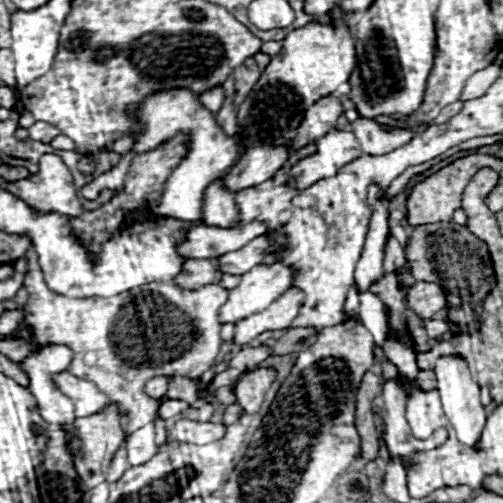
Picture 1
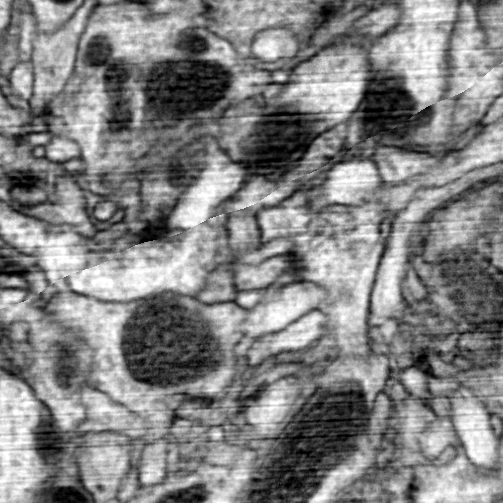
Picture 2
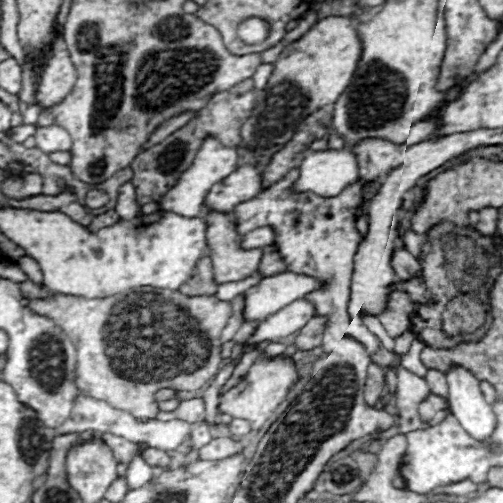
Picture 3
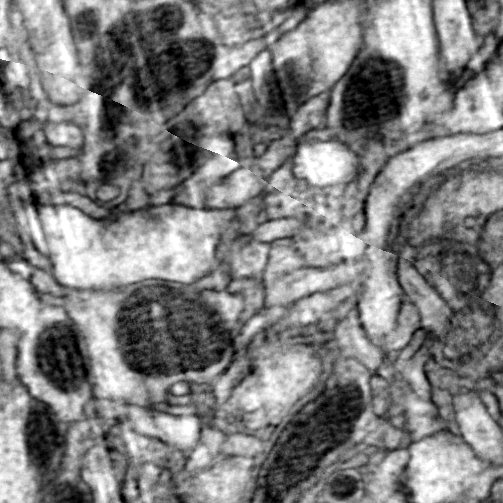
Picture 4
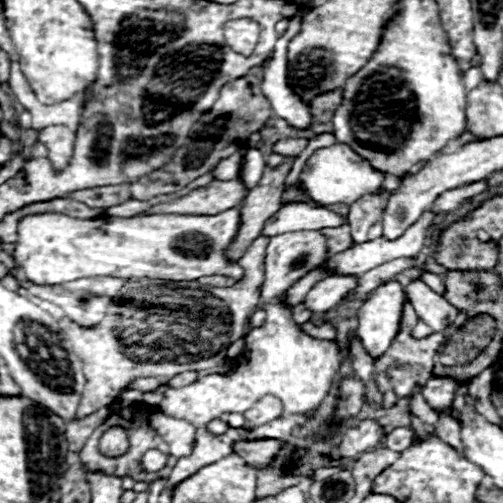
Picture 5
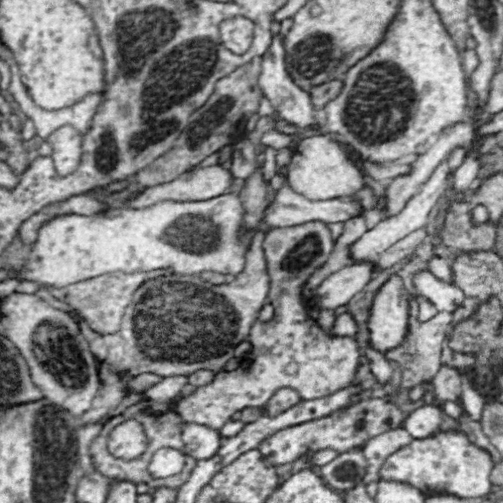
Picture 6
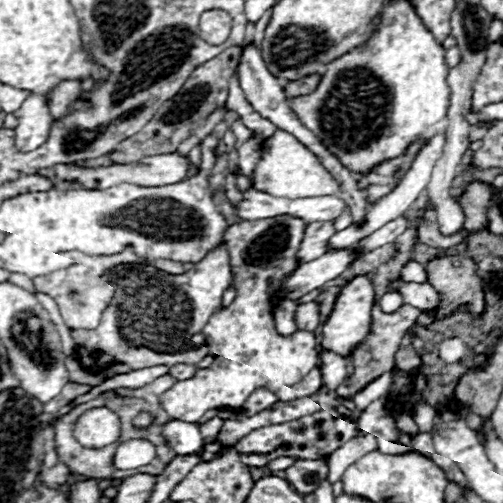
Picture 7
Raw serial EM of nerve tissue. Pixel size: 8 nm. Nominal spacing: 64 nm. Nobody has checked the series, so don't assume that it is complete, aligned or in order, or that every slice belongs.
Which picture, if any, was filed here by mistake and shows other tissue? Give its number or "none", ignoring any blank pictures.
none

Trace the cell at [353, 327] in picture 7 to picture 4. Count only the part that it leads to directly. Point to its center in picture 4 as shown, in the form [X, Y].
[383, 295]

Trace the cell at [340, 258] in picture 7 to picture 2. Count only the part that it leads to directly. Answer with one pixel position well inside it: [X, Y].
[301, 336]

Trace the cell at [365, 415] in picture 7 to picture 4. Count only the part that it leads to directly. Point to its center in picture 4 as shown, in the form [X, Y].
[342, 416]

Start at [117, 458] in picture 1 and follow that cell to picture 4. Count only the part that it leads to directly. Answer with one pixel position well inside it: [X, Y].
[130, 491]

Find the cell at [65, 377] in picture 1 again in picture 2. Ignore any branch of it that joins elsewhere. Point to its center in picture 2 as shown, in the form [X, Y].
[103, 415]

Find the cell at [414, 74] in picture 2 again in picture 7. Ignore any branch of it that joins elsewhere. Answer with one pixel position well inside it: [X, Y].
[392, 91]

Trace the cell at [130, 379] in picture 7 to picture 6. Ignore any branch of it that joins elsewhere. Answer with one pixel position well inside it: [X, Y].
[164, 392]

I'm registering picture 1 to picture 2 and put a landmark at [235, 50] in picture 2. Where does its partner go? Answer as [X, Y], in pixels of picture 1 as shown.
[232, 20]

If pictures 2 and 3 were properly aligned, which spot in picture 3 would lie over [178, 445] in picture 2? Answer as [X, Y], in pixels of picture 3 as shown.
[163, 440]

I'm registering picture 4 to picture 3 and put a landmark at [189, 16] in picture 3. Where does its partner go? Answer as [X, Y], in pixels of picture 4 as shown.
[186, 4]

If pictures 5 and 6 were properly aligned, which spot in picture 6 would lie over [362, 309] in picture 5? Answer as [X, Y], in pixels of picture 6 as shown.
[368, 302]

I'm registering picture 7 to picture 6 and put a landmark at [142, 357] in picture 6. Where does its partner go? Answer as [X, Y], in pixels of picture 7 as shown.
[118, 349]

